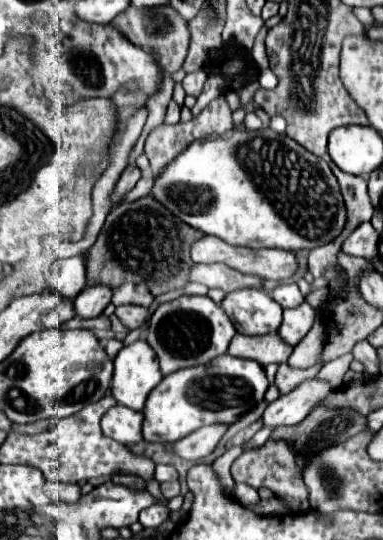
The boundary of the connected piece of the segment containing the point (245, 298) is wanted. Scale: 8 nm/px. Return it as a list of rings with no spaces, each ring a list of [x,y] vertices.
[[[263,290],[229,292],[220,305],[241,334],[259,336],[277,332],[281,326],[283,310]]]

